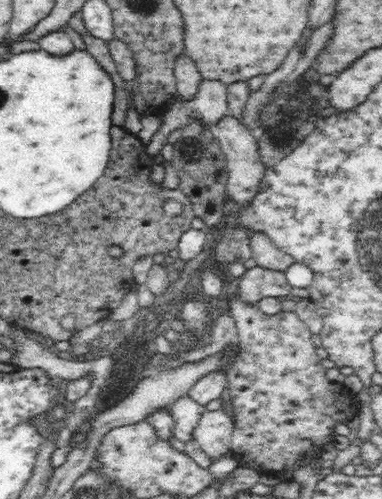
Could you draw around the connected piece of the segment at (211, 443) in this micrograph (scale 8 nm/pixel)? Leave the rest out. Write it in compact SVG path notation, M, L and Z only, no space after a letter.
M223 408L206 410L200 414L194 427L193 438L199 442L204 453L217 459L230 449L234 429L234 417Z

